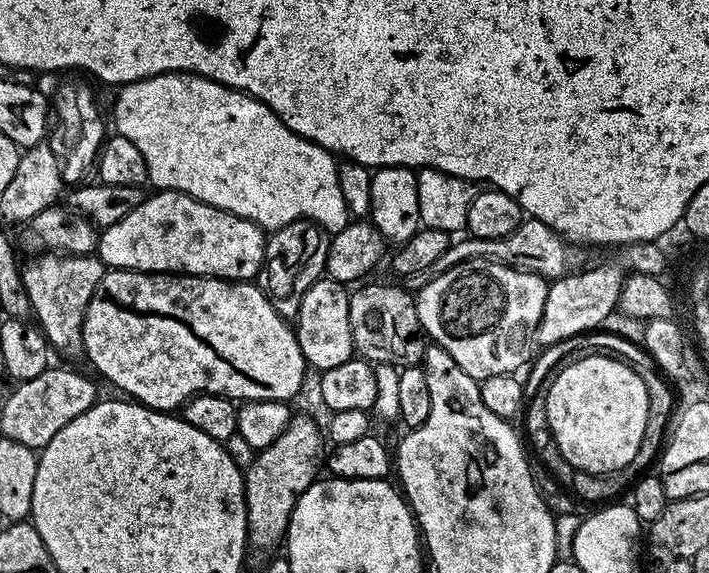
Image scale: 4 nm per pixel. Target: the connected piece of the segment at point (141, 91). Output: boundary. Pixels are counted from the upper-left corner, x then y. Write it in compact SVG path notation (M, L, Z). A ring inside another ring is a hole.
M192 72L158 74L145 80L125 84L117 92L120 93L117 94L116 105L112 108L112 116L116 119L115 131L119 135L130 138L130 142L134 142L134 146L138 146L143 160L146 161L147 183L153 184L153 189L181 192L190 198L206 202L218 210L226 210L230 214L241 216L242 219L254 222L259 228L265 230L275 230L295 220L313 220L325 232L335 234L341 232L350 223L346 199L342 196L342 189L339 186L337 157L322 146L294 134L294 130L290 130L290 126L286 126L286 122L282 122L282 118L278 114L274 114L274 110L270 110L268 104L255 100L247 92L242 92L239 88L228 88L225 84L219 84L205 76L196 76Z

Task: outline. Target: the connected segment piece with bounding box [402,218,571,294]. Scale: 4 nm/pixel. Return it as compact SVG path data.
M531 218L521 221L519 227L512 231L504 239L478 239L473 236L456 242L453 241L447 248L447 252L442 254L431 266L425 266L422 270L417 270L415 274L403 277L402 287L410 293L421 292L438 274L444 274L446 270L452 269L468 260L495 260L512 268L522 269L524 272L538 273L544 279L559 279L565 275L570 264L569 243L560 237L552 227L546 226L541 220Z

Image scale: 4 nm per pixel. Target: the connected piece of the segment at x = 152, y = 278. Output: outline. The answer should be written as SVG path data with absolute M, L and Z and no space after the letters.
M113 268L105 271L102 282L98 282L98 290L90 298L90 306L86 306L86 318L82 330L84 339L84 356L89 360L110 383L121 388L125 397L131 398L135 403L145 404L159 412L175 413L183 409L185 402L191 396L214 394L225 396L227 400L247 402L250 400L283 400L292 402L304 384L306 365L304 355L298 346L296 329L285 317L270 306L270 298L260 288L259 283L242 280L219 280L213 276L189 276L187 274L165 274L162 272L131 272L125 268Z

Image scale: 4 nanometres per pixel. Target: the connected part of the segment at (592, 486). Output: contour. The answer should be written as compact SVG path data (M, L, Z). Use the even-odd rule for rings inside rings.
M604 330L601 331L600 334L604 338L604 340L600 340L600 344L602 345L600 355L623 358L627 363L632 365L632 369L638 374L638 378L642 378L642 382L646 386L646 394L648 395L648 417L646 418L646 435L642 438L642 446L638 446L638 454L634 454L634 462L627 464L622 470L607 472L606 474L590 474L589 472L577 471L571 473L572 486L570 485L570 492L572 496L580 502L581 500L585 500L586 503L592 504L591 506L600 506L605 502L615 501L617 497L619 497L616 495L618 495L624 487L625 491L625 489L647 469L644 467L646 467L651 460L653 463L653 461L657 459L658 445L661 443L665 433L669 431L670 421L674 416L674 411L672 412L671 388L673 385L669 383L664 373L652 363L652 357L642 350L639 343L631 344L626 337L615 336L612 330ZM660 435L662 435L661 440ZM656 443L658 443L657 448Z

